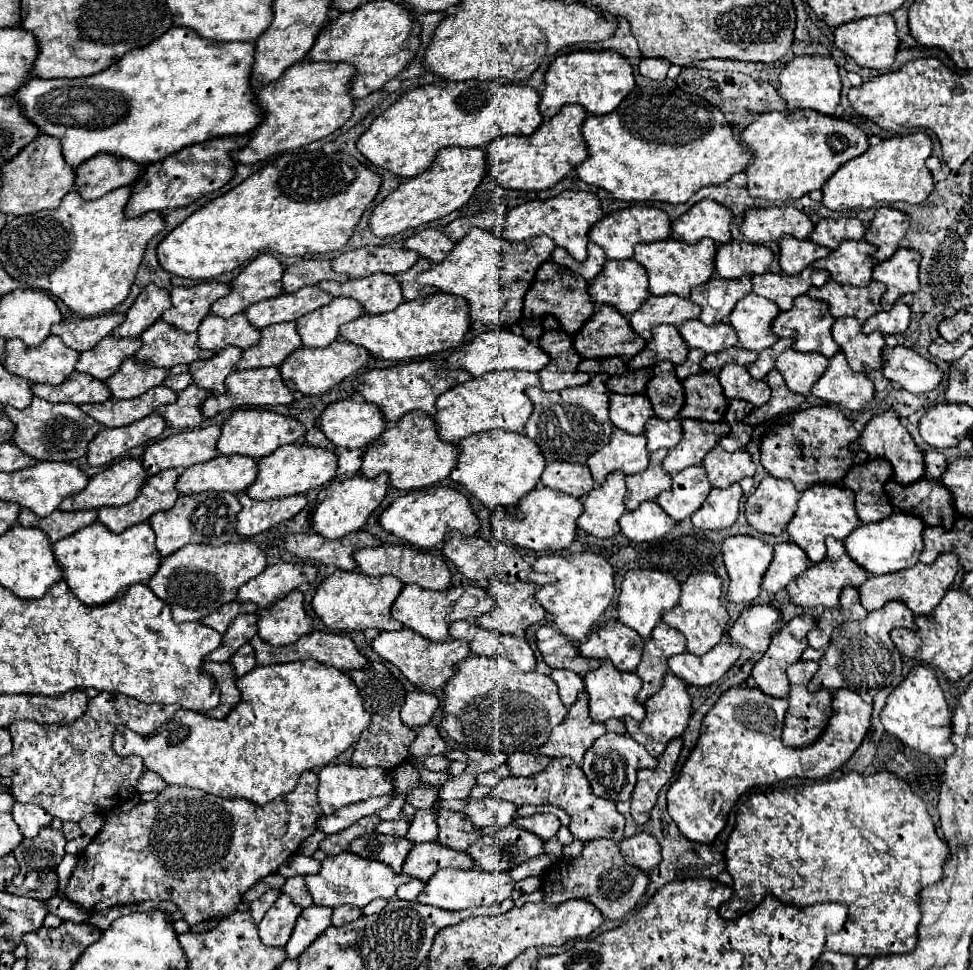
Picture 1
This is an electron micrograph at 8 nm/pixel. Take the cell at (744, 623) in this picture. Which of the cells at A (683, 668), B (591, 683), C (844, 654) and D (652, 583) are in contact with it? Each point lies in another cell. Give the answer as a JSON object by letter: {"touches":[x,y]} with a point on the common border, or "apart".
{"A":{"touches":[735,643]},"B":"apart","C":"apart","D":"apart"}

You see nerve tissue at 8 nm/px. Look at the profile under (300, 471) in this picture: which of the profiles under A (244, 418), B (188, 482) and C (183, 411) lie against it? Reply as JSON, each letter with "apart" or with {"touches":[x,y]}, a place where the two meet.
{"A":{"touches":[276,449]},"B":{"touches":[256,476]},"C":"apart"}

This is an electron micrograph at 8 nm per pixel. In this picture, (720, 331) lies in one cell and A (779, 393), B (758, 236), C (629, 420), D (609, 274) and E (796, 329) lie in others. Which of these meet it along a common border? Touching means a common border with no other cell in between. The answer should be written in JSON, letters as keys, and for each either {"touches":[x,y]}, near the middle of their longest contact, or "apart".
{"A":"apart","B":"apart","C":"apart","D":"apart","E":"apart"}

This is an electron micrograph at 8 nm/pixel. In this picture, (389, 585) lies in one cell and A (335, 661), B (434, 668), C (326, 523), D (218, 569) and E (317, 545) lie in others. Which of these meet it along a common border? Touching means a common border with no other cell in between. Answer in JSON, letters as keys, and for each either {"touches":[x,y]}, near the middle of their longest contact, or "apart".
{"A":{"touches":[334,631]},"B":{"touches":[392,630]},"C":"apart","D":"apart","E":{"touches":[347,570]}}

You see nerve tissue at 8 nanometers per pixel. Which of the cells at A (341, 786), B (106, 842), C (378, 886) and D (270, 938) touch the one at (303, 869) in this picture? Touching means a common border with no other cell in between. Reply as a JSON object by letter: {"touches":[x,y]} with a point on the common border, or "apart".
{"A":"apart","B":{"touches":[286,860]},"C":{"touches":[314,873]},"D":"apart"}

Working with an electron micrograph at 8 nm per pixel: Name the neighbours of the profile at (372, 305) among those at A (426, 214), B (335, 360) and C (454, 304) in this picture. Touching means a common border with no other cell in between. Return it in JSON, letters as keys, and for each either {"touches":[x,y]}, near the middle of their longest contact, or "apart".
{"A":"apart","B":"apart","C":{"touches":[384,312]}}

